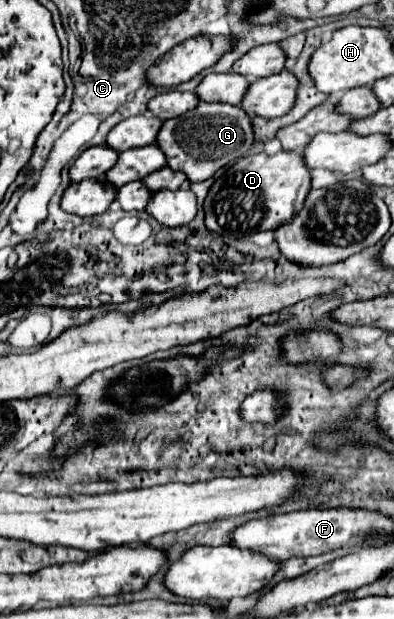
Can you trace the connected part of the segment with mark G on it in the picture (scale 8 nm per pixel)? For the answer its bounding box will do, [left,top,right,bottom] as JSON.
[155,103,253,183]

